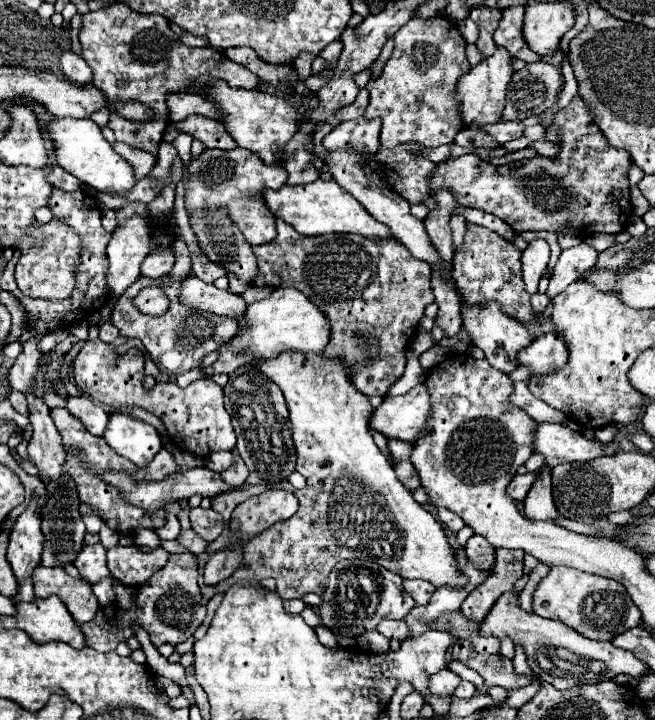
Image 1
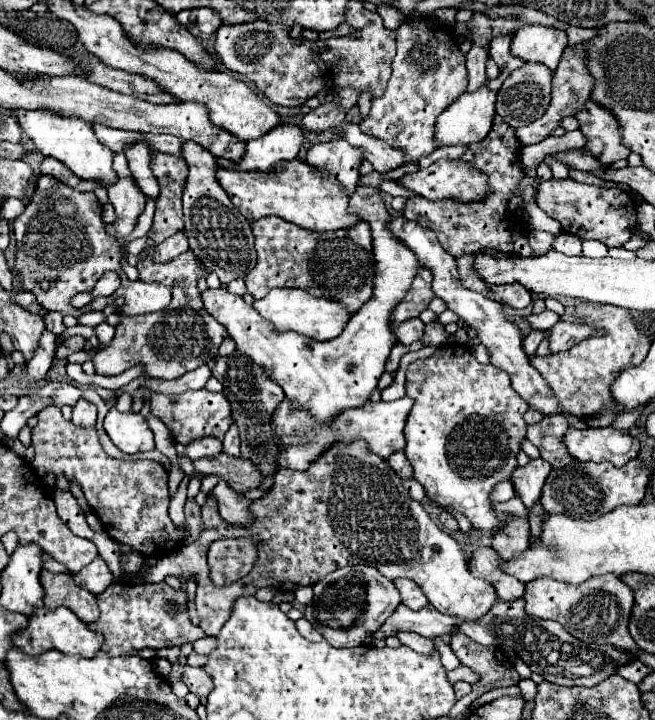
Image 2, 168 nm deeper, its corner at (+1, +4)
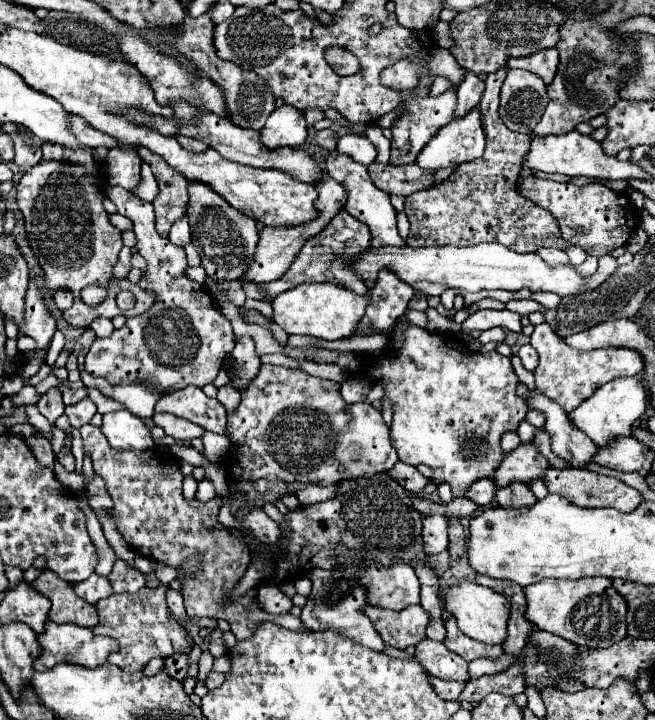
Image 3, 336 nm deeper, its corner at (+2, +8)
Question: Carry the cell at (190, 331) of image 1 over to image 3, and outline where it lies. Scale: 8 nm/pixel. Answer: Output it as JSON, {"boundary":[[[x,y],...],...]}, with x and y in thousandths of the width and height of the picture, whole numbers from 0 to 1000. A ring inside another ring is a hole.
{"boundary":[[[163,258],[160,269],[179,286],[179,294],[203,308],[209,328],[206,347],[224,364],[212,397],[237,403],[240,419],[221,436],[197,442],[191,453],[179,456],[169,467],[145,469],[130,494],[130,514],[136,511],[139,522],[163,525],[169,533],[182,533],[182,528],[224,531],[249,544],[276,542],[289,533],[322,533],[340,497],[359,481],[353,447],[334,433],[322,408],[307,394],[285,386],[282,347],[240,325],[234,283],[212,278],[182,258]]]}

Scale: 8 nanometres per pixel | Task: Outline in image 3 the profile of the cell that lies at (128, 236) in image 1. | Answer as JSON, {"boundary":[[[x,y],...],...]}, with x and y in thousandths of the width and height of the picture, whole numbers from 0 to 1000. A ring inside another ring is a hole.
{"boundary":[[[169,206],[160,222],[160,242],[166,247],[166,256],[185,258],[194,267],[203,267],[215,250],[212,231],[215,231],[215,219],[206,208]]]}

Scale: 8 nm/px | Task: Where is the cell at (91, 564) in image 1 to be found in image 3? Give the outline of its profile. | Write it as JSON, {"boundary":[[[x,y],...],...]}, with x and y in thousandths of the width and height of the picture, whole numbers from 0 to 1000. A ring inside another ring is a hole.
{"boundary":[[[142,794],[133,806],[111,811],[111,819],[136,839],[148,839],[154,831],[163,831],[169,825],[169,811],[163,811],[163,803]]]}

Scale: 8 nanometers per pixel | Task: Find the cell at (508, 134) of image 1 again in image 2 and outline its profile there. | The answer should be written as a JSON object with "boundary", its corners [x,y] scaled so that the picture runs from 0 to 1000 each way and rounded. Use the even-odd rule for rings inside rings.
{"boundary":[[[879,61],[879,64],[867,64],[855,81],[855,89],[843,106],[843,139],[840,139],[840,147],[837,153],[831,156],[827,164],[821,164],[818,169],[800,175],[800,178],[791,178],[791,189],[797,194],[797,200],[821,200],[827,197],[831,192],[843,189],[843,181],[855,175],[855,169],[867,161],[879,161],[892,144],[901,139],[901,131],[904,131],[904,122],[907,122],[907,108],[901,106],[898,100],[898,81],[895,81],[895,69],[892,69],[895,61]]]}

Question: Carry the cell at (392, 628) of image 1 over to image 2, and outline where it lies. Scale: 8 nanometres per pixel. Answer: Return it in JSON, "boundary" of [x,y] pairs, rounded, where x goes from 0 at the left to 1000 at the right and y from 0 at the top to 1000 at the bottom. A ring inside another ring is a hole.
{"boundary":[[[617,878],[617,881],[611,881],[608,886],[611,886],[611,892],[614,892],[617,897],[629,900],[629,903],[632,903],[632,906],[638,906],[638,908],[647,908],[647,911],[660,908],[660,889],[647,886],[647,883],[641,883],[641,881]]]}

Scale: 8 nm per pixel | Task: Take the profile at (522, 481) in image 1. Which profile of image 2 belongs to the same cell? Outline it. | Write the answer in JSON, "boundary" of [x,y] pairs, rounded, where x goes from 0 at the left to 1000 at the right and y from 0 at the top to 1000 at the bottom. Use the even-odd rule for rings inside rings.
{"boundary":[[[769,667],[763,672],[757,672],[757,678],[748,683],[748,694],[751,697],[776,697],[785,689],[785,678],[779,667]]]}

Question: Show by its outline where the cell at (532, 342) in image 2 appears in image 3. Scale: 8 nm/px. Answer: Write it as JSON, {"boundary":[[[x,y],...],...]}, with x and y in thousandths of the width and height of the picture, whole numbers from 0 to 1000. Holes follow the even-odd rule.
{"boundary":[[[798,478],[792,483],[792,497],[805,514],[817,514],[820,508],[820,486],[811,478]]]}

